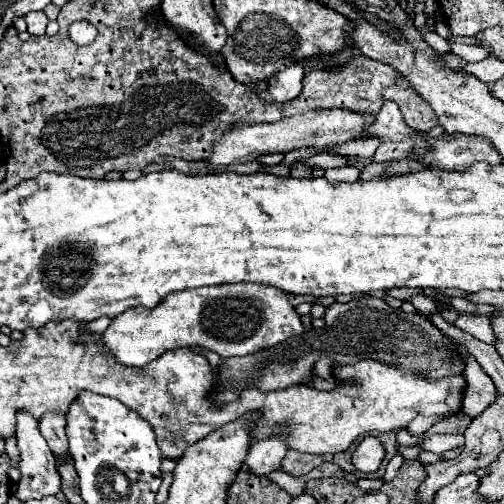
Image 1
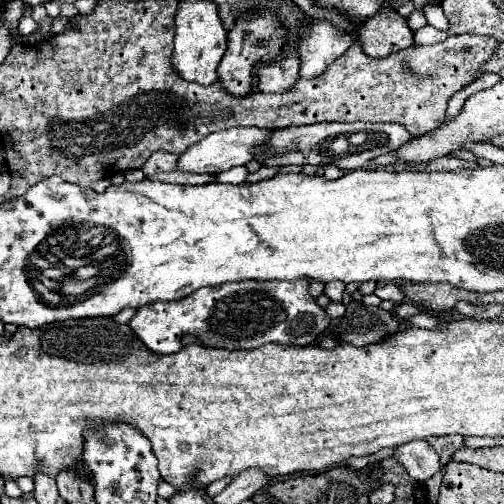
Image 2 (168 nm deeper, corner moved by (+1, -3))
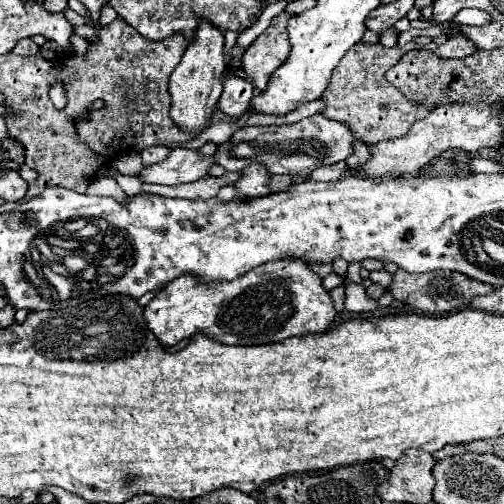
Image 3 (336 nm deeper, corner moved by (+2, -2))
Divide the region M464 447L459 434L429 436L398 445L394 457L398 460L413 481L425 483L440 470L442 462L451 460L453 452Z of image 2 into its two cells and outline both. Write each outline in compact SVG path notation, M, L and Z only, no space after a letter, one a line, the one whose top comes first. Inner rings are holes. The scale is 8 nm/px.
M459 434L429 436L425 441L439 454L441 462L450 461L453 452L459 447L464 447L463 438Z
M425 439L398 445L394 451L394 457L413 481L423 484L440 470L440 456Z

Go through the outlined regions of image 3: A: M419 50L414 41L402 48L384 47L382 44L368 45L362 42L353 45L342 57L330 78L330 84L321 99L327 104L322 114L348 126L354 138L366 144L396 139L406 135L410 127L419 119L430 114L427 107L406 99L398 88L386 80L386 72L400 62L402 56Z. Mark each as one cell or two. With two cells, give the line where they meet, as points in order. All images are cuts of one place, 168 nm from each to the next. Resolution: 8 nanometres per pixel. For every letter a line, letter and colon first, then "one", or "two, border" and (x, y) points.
A: one

